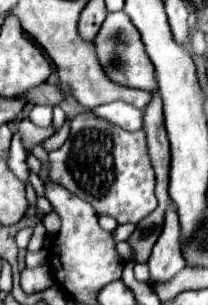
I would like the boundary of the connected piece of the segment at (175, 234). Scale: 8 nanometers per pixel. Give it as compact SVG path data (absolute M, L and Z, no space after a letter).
M174 206L168 208L164 230L158 242L154 244L146 264L150 270L150 286L156 286L160 282L174 278L186 266L180 254L180 224L178 224Z

